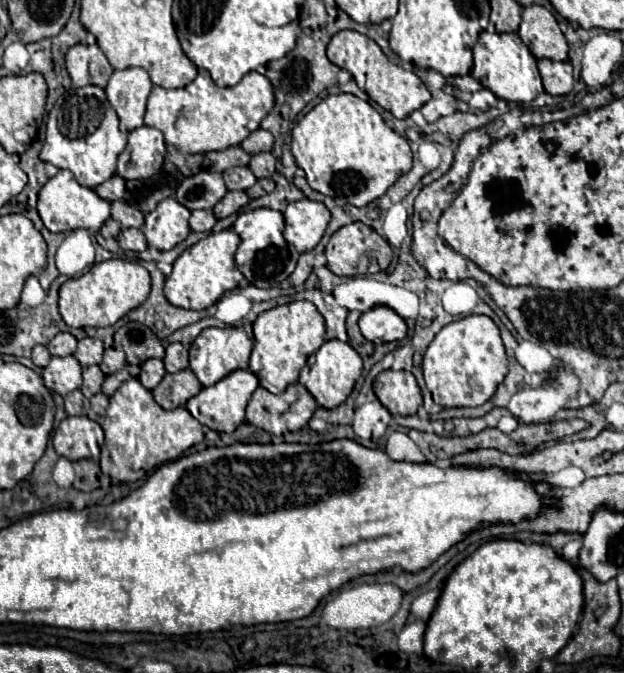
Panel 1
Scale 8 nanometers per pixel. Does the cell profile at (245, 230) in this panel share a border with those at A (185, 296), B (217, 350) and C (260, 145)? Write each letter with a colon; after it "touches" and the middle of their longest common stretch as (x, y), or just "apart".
A: touches (236, 251)
B: apart
C: apart

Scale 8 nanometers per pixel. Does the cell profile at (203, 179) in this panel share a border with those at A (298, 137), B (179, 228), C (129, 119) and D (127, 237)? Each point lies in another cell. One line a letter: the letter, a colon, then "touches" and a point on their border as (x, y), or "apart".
A: apart
B: touches (181, 204)
C: apart
D: apart

